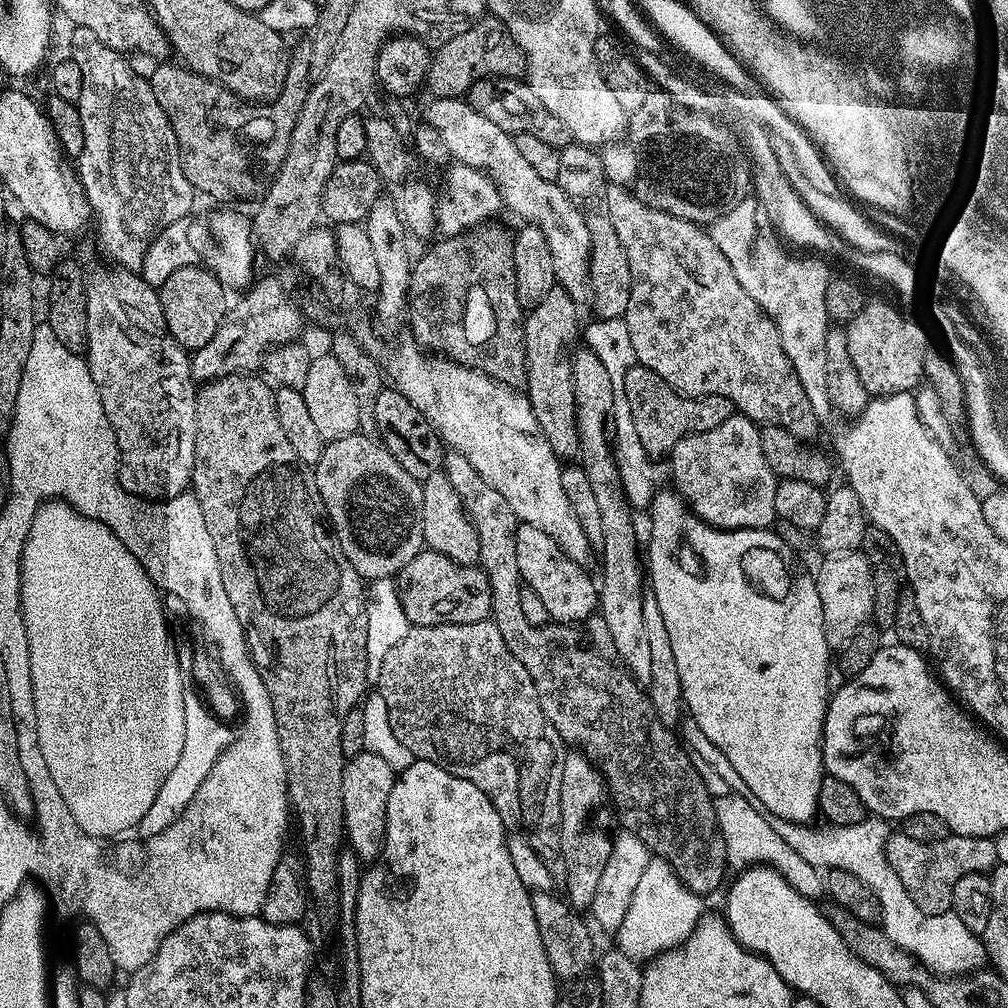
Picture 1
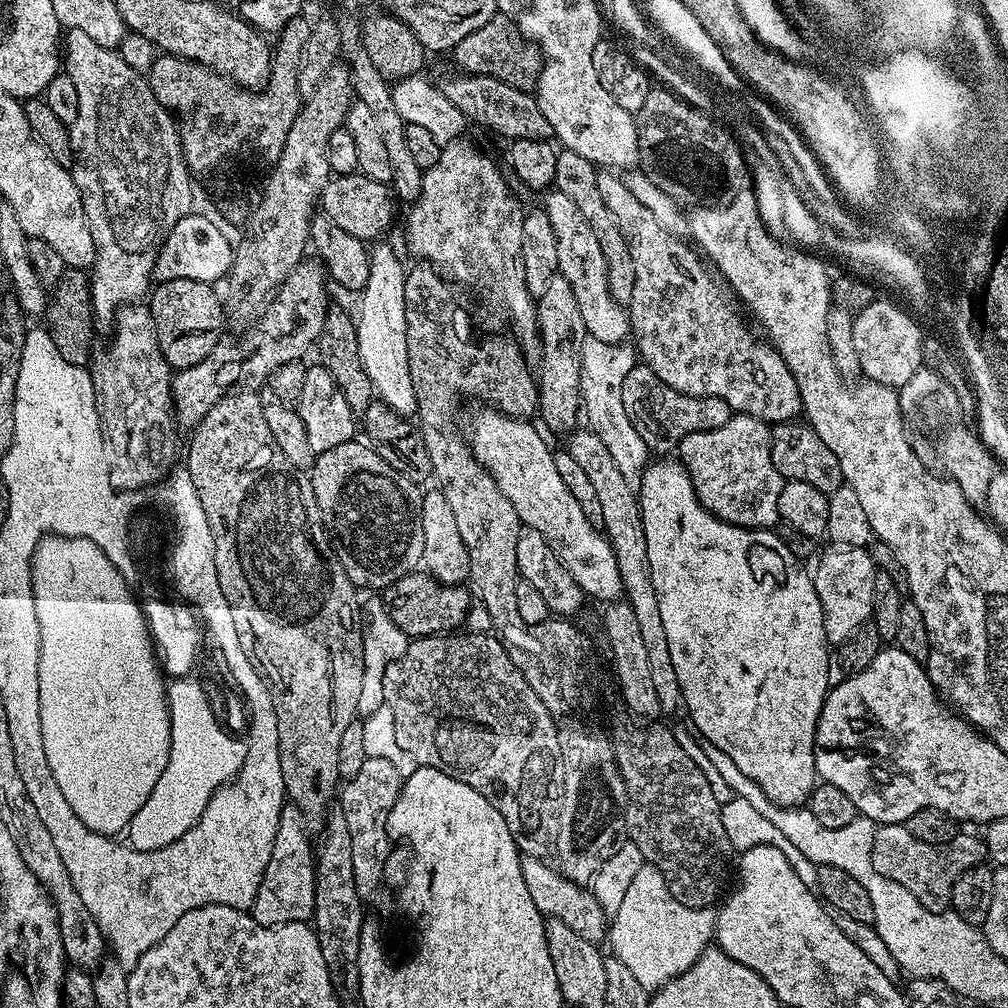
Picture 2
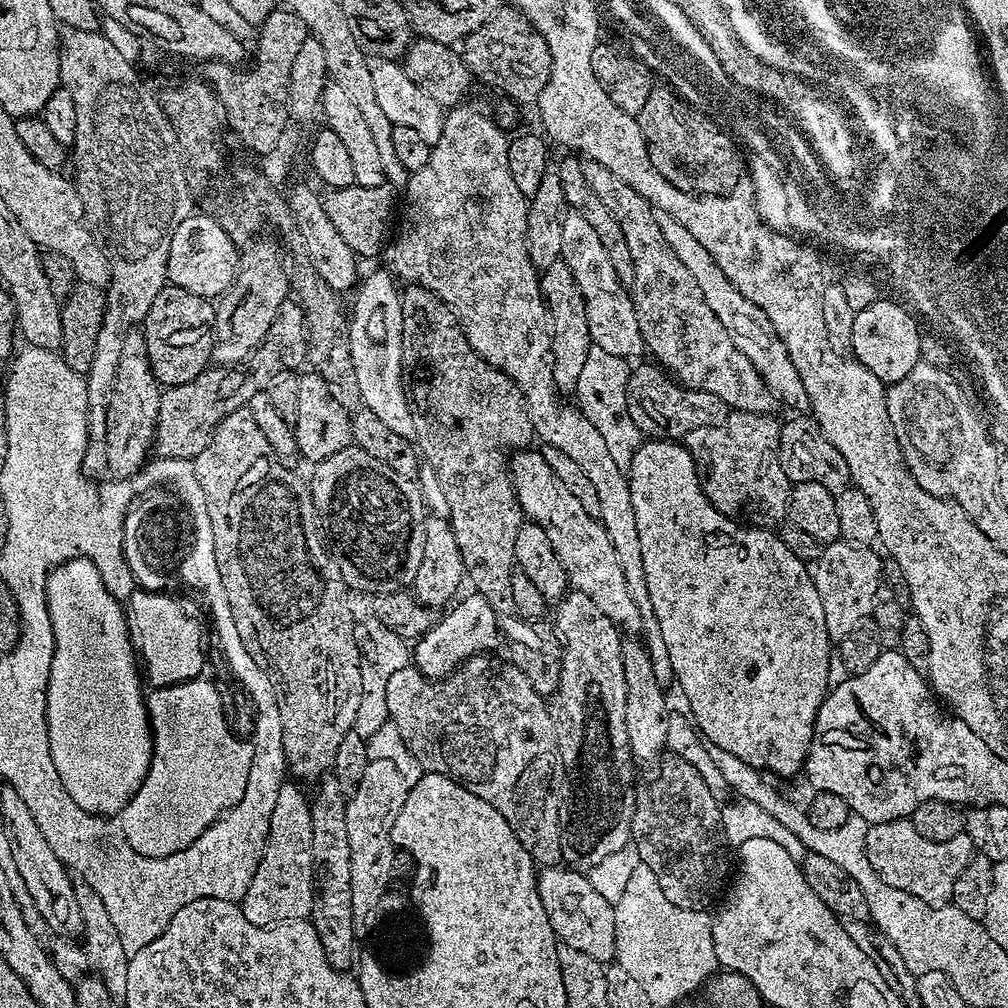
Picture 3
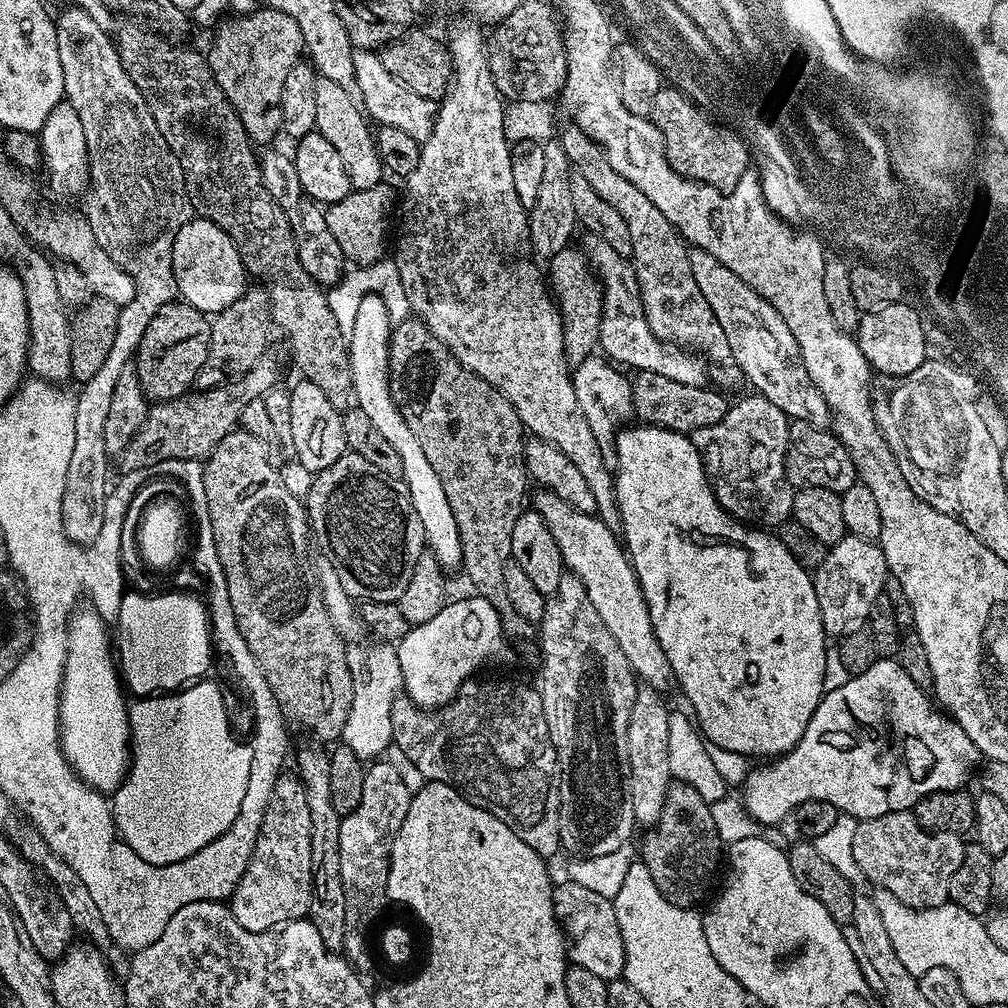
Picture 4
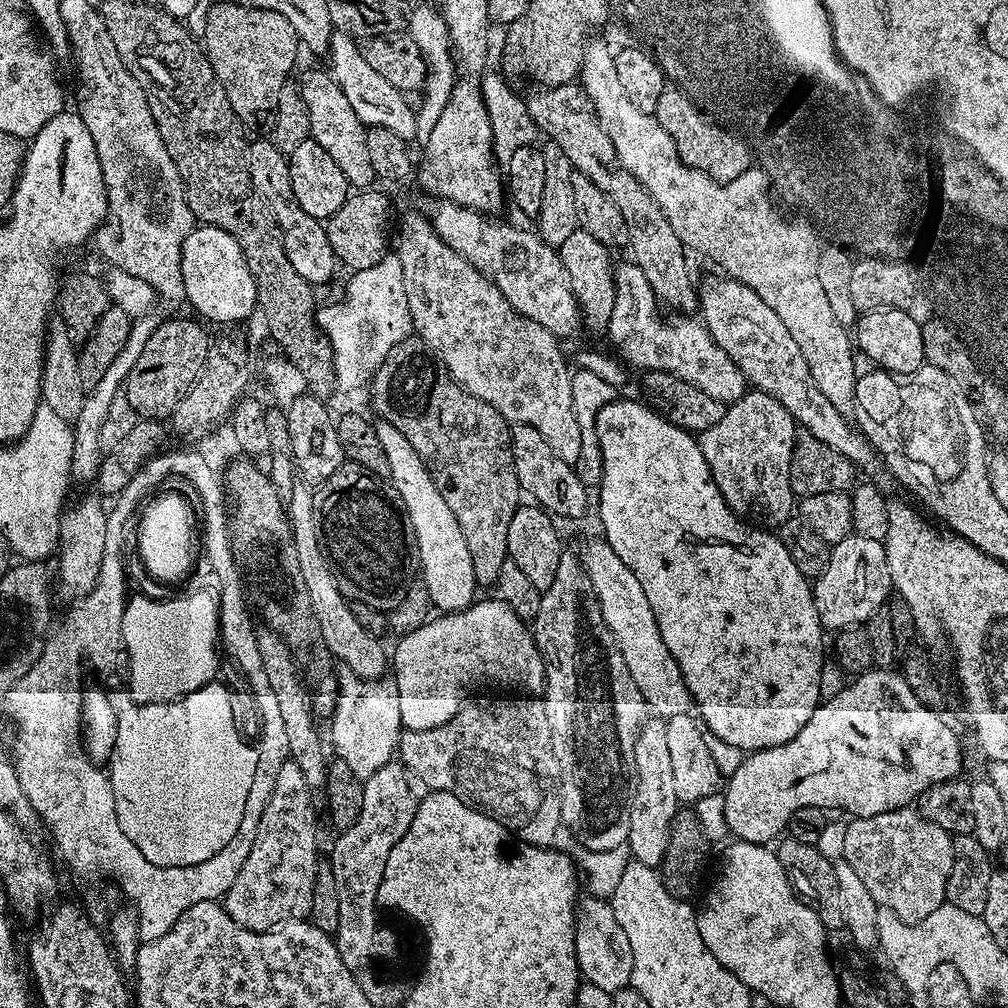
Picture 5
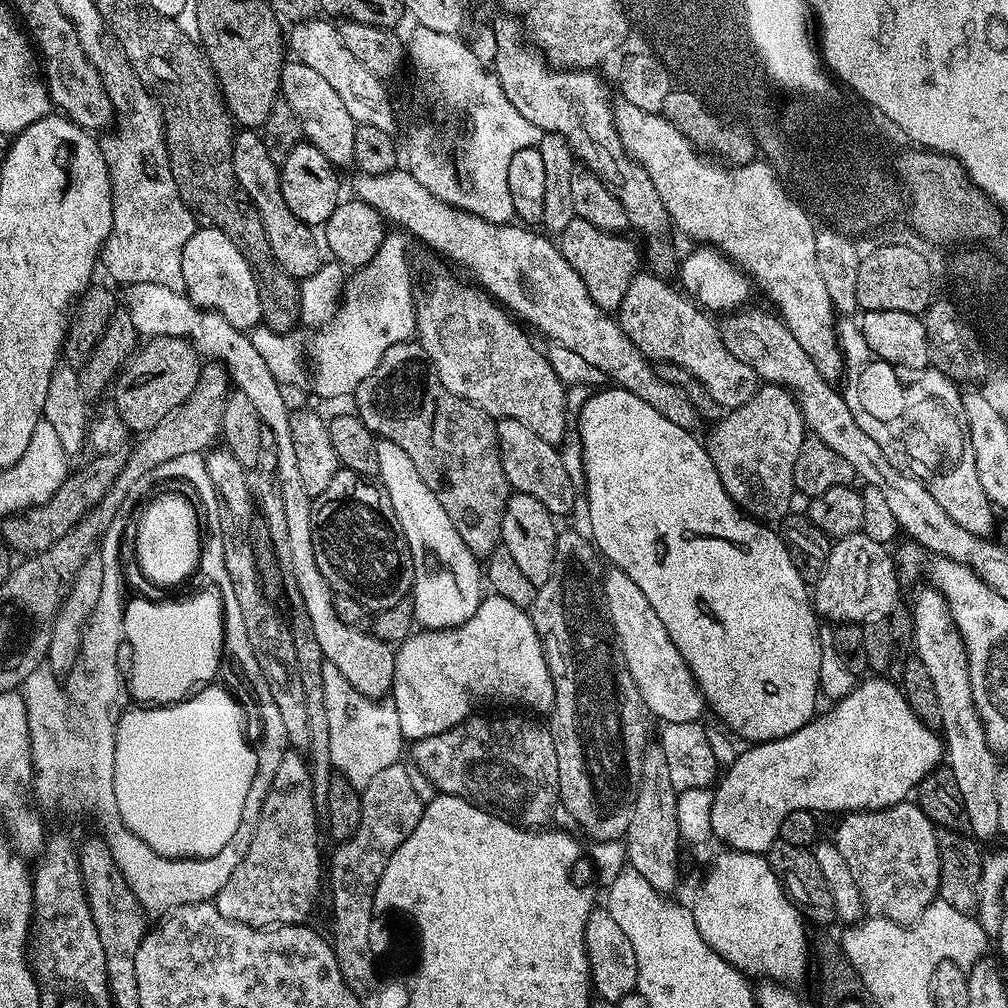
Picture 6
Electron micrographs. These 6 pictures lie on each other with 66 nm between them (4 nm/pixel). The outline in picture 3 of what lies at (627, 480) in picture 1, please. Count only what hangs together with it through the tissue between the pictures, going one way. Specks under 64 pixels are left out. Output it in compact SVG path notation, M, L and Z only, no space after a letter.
M594 346L586 354L586 362L582 366L582 374L578 377L574 393L581 414L590 418L594 426L598 426L598 434L602 434L614 462L618 462L618 466L625 470L631 466L634 454L642 443L638 426L634 426L634 418L630 418L630 410L626 410L629 371L630 364L625 357L606 354L606 350Z

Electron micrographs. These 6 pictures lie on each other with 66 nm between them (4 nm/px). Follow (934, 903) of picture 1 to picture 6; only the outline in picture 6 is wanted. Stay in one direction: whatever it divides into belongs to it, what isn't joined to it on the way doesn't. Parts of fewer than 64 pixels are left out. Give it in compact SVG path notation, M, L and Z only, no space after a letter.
M915 802L895 804L873 812L850 812L836 828L834 843L854 876L861 891L864 911L869 917L881 916L895 924L915 924L937 899L940 890L940 854L937 827Z

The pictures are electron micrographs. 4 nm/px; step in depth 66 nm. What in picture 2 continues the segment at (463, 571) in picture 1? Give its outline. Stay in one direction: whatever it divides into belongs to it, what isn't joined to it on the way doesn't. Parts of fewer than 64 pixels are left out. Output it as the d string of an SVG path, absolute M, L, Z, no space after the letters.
M423 570L407 572L391 588L383 589L382 599L390 606L392 621L398 626L398 630L402 630L410 638L438 636L459 629L456 627L459 624L461 627L467 621L468 610L474 604L467 587L440 584Z

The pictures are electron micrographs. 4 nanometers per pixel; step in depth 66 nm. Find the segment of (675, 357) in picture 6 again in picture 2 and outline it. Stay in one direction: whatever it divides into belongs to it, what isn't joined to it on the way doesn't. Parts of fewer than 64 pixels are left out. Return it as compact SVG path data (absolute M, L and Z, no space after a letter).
M552 190L544 198L542 209L549 216L554 237L557 238L558 275L570 282L574 298L578 302L578 310L582 310L582 322L588 335L611 344L625 343L630 336L628 309L621 306L610 294L608 267L606 260L602 258L602 246L598 246L598 238L594 238L594 230L582 218L582 210L578 210L578 206L566 194Z

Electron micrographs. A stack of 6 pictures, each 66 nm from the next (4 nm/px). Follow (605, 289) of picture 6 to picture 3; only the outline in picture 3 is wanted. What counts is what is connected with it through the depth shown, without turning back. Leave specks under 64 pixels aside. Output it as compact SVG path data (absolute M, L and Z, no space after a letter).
M563 258L542 272L540 277L540 293L548 306L548 319L552 326L552 353L554 354L554 382L556 390L561 394L572 394L576 391L578 377L582 374L582 366L586 362L586 354L594 345L590 338L590 326L586 320L586 302L582 298L582 290L578 290L578 282L566 266Z

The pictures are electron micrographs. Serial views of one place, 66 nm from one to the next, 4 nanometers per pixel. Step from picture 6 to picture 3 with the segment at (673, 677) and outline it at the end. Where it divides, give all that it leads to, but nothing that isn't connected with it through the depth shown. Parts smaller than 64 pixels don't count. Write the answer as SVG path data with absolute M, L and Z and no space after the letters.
M516 450L510 456L512 489L516 491L520 509L531 523L546 530L546 538L550 538L550 546L554 546L554 554L558 554L566 570L569 585L586 594L586 598L590 598L606 618L613 620L617 628L628 634L639 633L638 606L634 606L634 598L630 598L630 590L626 590L626 574L622 574L622 565L618 563L618 554L614 554L610 534L606 534L599 519L586 514L578 498L562 486L562 478L552 473L543 451L528 451Z

